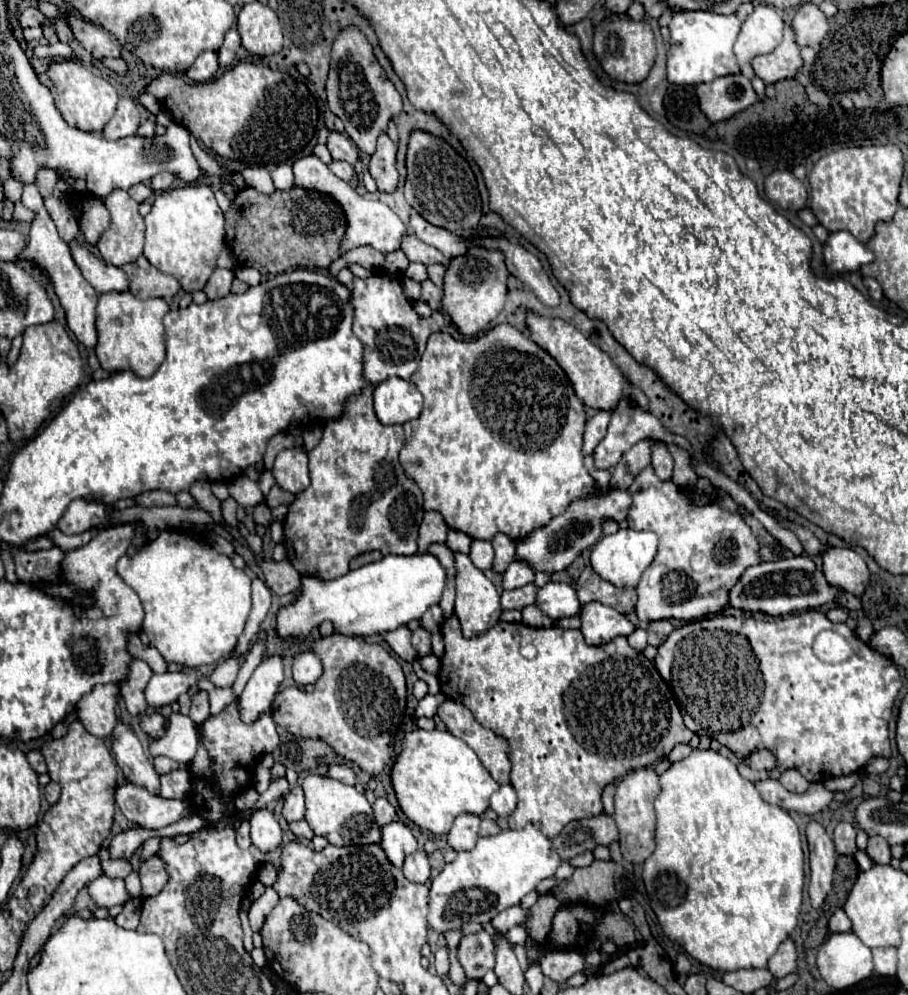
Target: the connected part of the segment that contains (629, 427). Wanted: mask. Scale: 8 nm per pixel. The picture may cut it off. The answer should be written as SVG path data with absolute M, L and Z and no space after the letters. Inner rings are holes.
M623 399L623 401L619 403L619 407L617 407L617 409L613 411L613 415L611 415L611 423L609 423L609 431L607 431L605 439L603 439L603 441L595 447L595 451L593 451L595 467L597 467L597 469L611 469L611 467L615 467L615 465L619 463L621 455L623 455L625 451L629 451L637 441L641 441L641 439L645 439L645 437L661 439L661 441L667 441L667 443L677 443L679 447L691 451L689 443L687 443L683 437L673 435L673 433L669 433L667 429L663 429L663 425L659 423L659 419L657 419L653 413L641 409L635 401L625 401L625 399Z

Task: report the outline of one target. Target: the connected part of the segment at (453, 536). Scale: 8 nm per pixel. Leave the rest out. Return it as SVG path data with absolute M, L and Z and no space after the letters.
M449 531L447 535L447 547L455 553L469 553L471 549L471 537L467 537L465 533L459 533L459 531Z

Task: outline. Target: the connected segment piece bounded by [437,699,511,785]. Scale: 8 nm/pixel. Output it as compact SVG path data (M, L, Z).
M447 699L439 705L437 715L447 725L449 733L453 733L461 741L465 741L477 753L483 767L491 773L491 777L497 783L501 783L501 785L509 783L511 763L507 757L509 747L507 747L505 739L497 737L493 731L479 725L463 703Z

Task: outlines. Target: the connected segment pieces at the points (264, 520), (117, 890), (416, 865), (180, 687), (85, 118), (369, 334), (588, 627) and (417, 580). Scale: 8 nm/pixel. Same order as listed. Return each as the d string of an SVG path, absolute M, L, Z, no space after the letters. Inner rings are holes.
M259 503L255 509L253 509L253 517L255 517L255 523L261 523L265 527L271 525L273 517L271 517L271 509L267 507L267 503Z
M99 875L89 885L89 895L95 899L99 907L113 907L125 905L131 899L131 893L125 887L123 879L111 879L107 875Z
M425 851L411 853L411 857L407 857L407 861L403 865L403 873L413 883L427 883L429 875L431 875L431 865L429 865L427 853Z
M153 673L145 687L147 705L161 709L177 701L181 693L187 693L199 681L199 677L199 673Z
M63 59L63 61L53 61L47 69L49 79L55 83L55 105L63 119L81 131L101 131L107 121L115 115L117 109L117 89L93 75L85 65L81 65L77 59Z
M373 273L367 279L355 277L351 287L349 303L353 307L353 333L363 343L363 377L367 383L377 385L387 381L389 377L401 377L405 381L411 379L419 365L419 357L423 355L425 343L431 333L443 331L445 315L437 313L429 319L419 317L413 311L411 301L405 297L399 277L389 273ZM389 335L389 349L387 349Z
M597 601L583 605L583 613L579 613L579 617L585 641L595 647L605 645L621 635L629 637L637 629L623 613Z
M385 555L377 563L347 571L345 575L325 581L319 577L301 577L301 591L295 601L281 607L277 613L275 631L281 639L303 643L319 631L325 621L331 621L335 633L347 637L367 637L385 631L395 631L411 619L419 619L431 605L437 605L445 587L445 569L431 555Z

